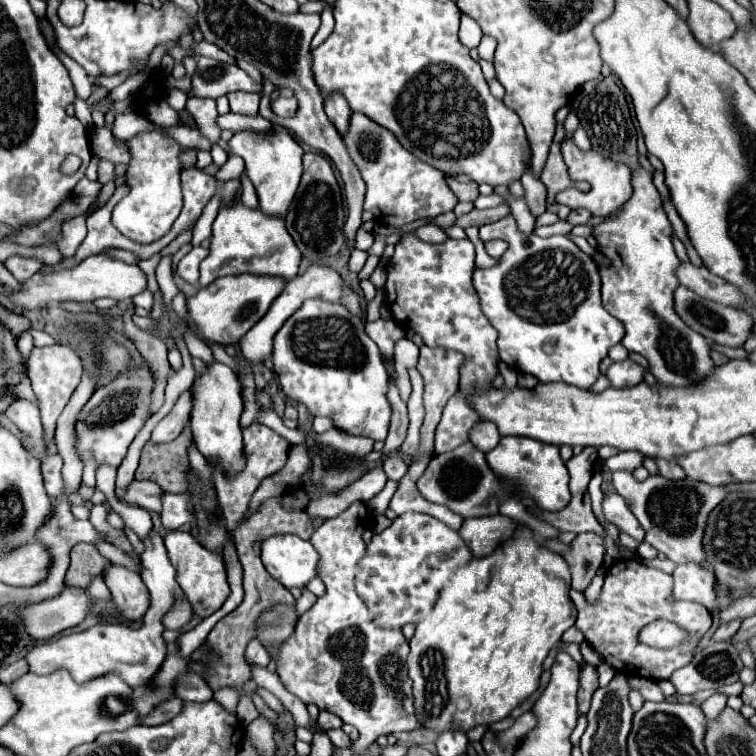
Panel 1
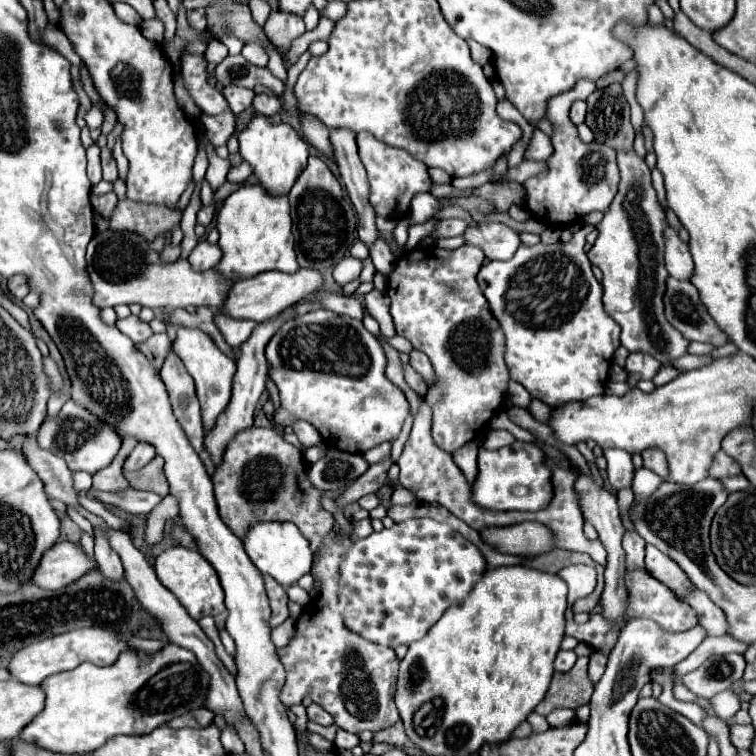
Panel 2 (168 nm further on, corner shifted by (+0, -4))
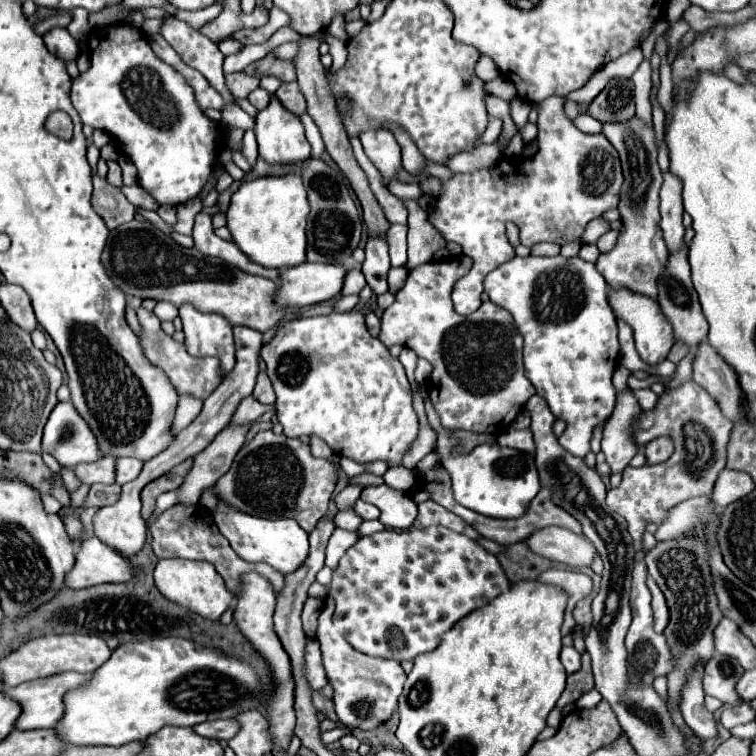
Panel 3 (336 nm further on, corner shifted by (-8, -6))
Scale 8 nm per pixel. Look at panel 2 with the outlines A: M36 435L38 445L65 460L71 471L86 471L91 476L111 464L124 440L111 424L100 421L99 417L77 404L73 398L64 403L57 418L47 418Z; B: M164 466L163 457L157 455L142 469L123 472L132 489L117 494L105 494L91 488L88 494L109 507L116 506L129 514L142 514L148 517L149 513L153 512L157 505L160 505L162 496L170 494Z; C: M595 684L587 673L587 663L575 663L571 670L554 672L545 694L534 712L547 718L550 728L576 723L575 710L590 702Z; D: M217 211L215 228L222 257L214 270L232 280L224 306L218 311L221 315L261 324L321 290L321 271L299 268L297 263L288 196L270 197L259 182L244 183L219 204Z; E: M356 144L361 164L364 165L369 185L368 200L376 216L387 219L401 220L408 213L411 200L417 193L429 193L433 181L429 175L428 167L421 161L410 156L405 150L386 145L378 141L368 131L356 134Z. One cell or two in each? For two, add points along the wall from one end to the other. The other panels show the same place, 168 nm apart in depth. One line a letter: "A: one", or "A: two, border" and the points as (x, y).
A: one
B: two, border (132, 489), (152, 491), (161, 496)
C: two, border (574, 710), (567, 707), (557, 707), (553, 708), (545, 716)
D: two, border (300, 268), (291, 273), (282, 271), (258, 272), (255, 275), (232, 282)
E: one

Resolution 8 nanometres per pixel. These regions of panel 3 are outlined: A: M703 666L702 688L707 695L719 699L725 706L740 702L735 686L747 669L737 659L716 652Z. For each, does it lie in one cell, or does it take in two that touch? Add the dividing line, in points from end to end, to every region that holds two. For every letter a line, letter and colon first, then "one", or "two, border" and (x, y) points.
A: one

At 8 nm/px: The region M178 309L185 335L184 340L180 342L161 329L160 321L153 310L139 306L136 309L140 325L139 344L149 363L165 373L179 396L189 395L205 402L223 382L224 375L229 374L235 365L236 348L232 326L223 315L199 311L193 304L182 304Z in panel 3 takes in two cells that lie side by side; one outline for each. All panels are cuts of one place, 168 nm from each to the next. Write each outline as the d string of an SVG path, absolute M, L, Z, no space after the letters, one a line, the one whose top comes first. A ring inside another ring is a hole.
M182 304L178 309L178 316L183 321L186 351L194 358L216 358L222 374L229 374L236 362L234 335L229 320L218 313L199 311L193 304Z
M139 306L136 309L136 317L140 325L140 332L138 332L139 344L141 344L149 363L159 367L159 370L165 373L179 396L189 395L205 402L207 397L215 391L215 388L223 382L224 374L222 374L219 360L212 357L194 358L186 351L183 341L175 341L173 336L170 337L161 329L160 321L153 310Z

